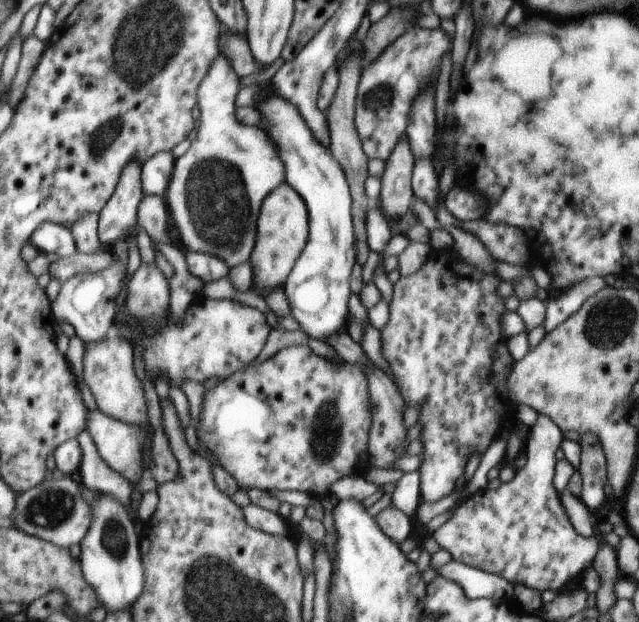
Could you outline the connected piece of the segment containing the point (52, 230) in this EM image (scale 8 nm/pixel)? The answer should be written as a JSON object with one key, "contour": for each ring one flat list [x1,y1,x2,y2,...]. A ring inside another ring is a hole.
{"contour":[[51,221,39,226,39,231,31,240,43,253,55,253,59,257,69,257,77,252,77,243,71,230]]}

